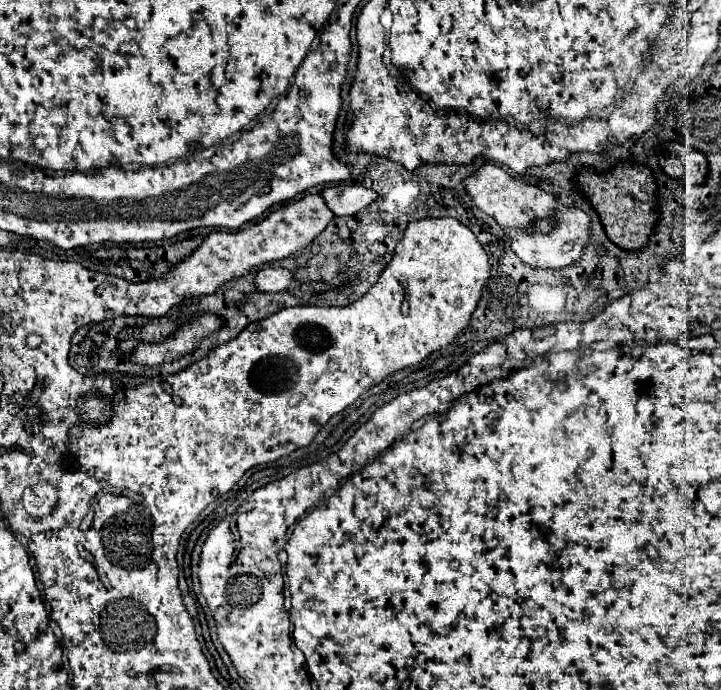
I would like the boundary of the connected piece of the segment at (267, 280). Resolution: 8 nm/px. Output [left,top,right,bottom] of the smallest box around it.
[257,266,291,292]

